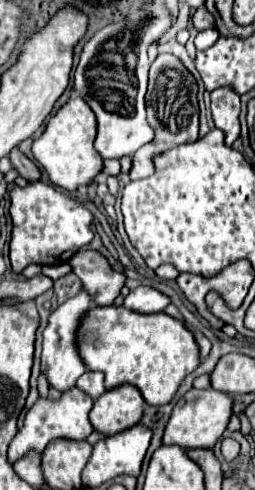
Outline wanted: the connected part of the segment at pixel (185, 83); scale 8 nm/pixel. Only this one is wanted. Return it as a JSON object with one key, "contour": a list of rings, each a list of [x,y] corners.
{"contour":[[[159,54],[149,70],[149,90],[147,90],[147,120],[155,132],[155,138],[141,146],[133,154],[131,180],[149,178],[155,168],[151,158],[161,150],[179,146],[183,142],[191,142],[199,138],[199,104],[197,104],[197,82],[193,74],[171,54]]]}

